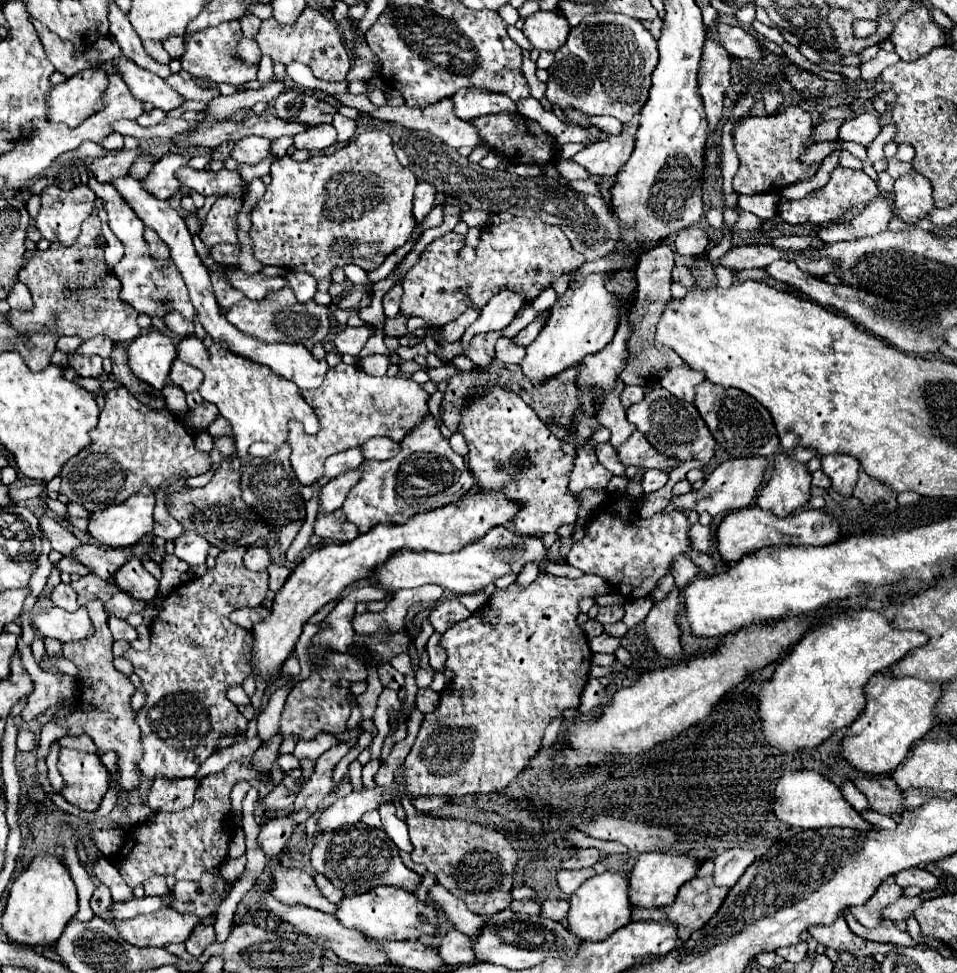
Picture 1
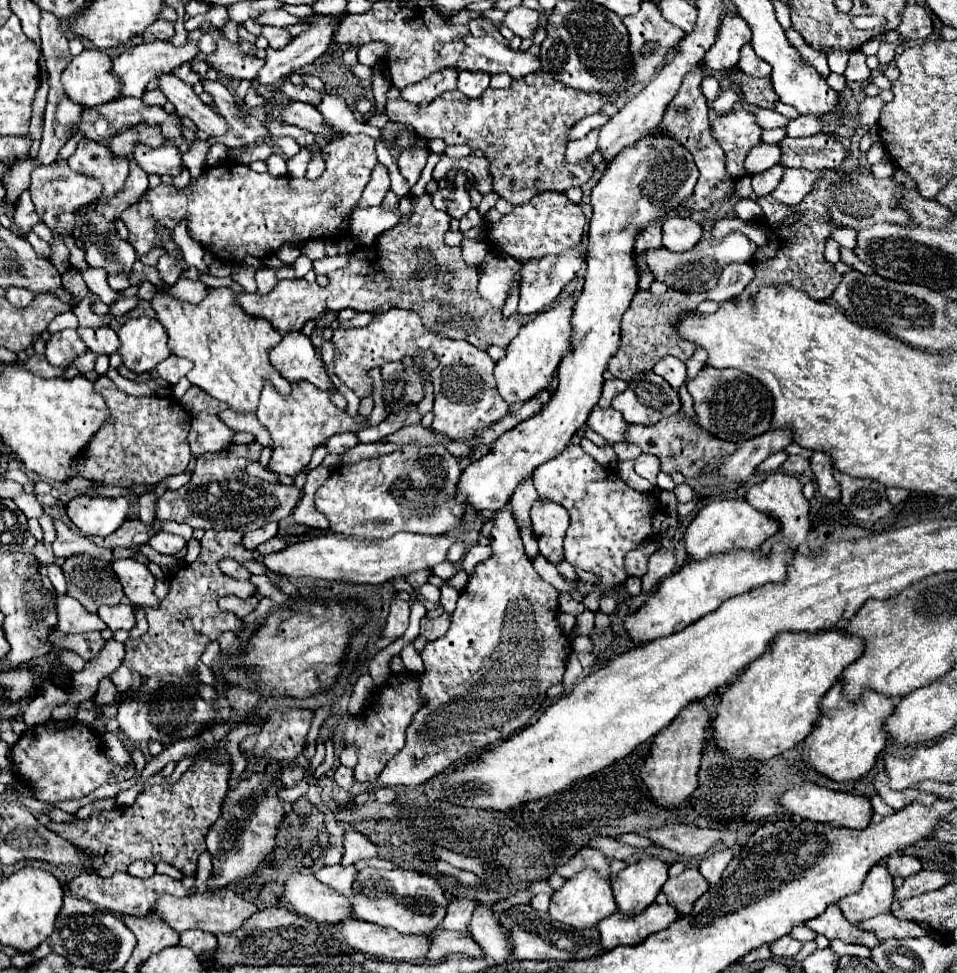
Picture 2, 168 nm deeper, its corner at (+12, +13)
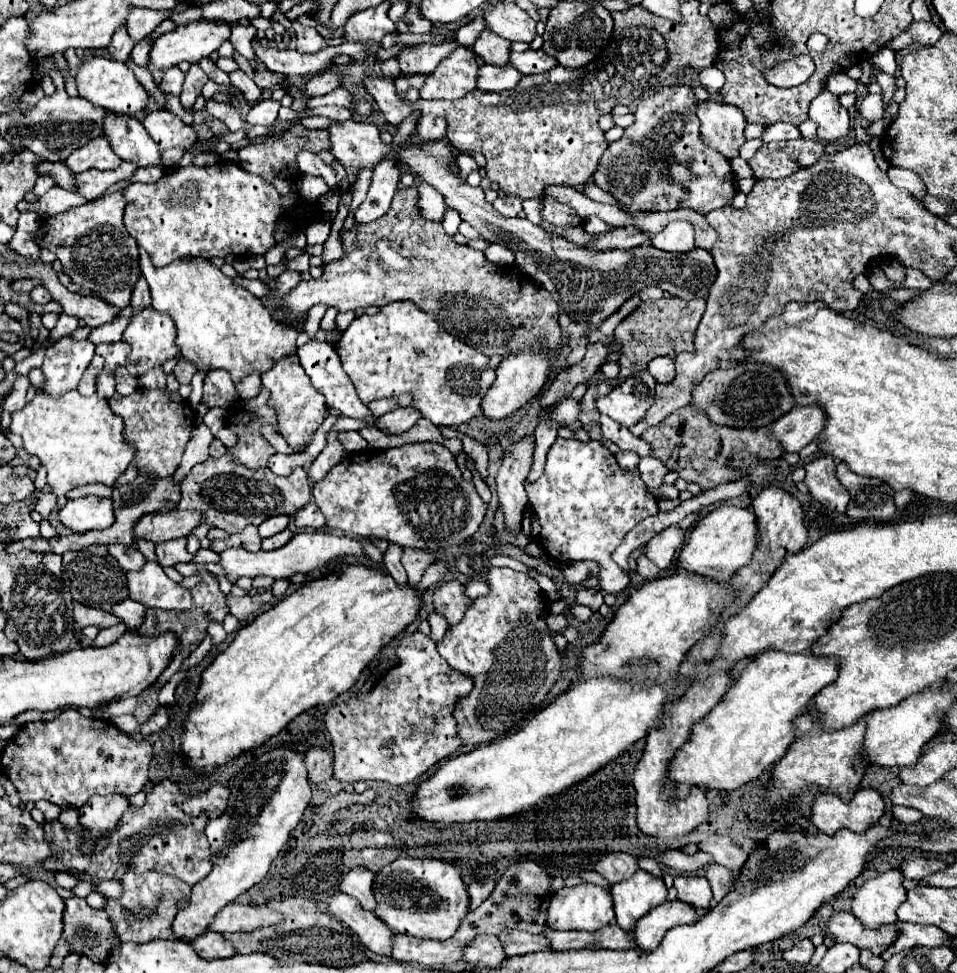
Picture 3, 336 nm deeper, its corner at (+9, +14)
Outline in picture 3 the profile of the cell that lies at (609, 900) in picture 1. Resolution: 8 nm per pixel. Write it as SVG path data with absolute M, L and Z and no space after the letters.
M583 883L577 887L563 887L561 891L555 891L551 895L549 915L547 915L547 927L551 929L585 929L585 931L597 931L609 923L615 923L613 913L613 901L607 889L591 883Z

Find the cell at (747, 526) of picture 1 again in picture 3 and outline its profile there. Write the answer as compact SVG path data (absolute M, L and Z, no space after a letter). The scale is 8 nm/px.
M723 505L713 509L707 517L703 517L697 527L689 533L689 545L685 545L677 557L679 567L697 573L701 577L709 577L713 581L727 581L735 571L743 565L751 563L751 553L757 545L757 527L751 509Z

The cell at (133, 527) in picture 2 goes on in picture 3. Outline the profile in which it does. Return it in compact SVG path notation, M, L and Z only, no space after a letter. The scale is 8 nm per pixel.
M171 511L171 513L151 513L139 519L135 525L135 537L149 539L153 543L187 537L195 527L203 523L203 515L195 511Z

